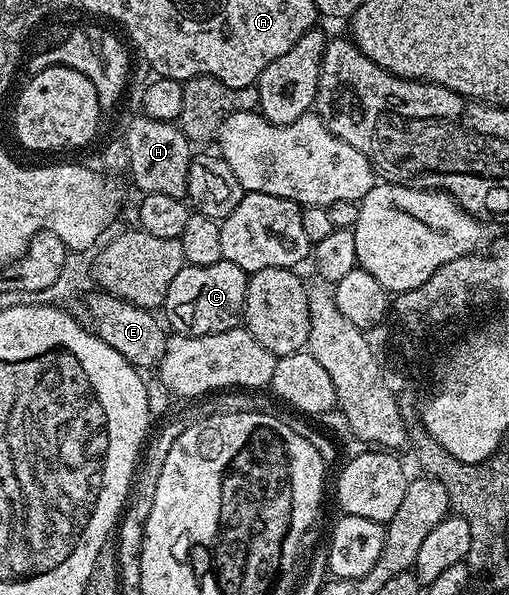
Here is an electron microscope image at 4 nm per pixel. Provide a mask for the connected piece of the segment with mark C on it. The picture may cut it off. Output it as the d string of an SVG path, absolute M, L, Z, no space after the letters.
M225 259L213 262L213 266L187 264L169 282L169 294L165 294L161 309L165 320L167 315L169 328L171 323L170 331L180 336L208 336L240 327L244 323L248 279L249 273L241 270L241 266L233 266L233 262Z

